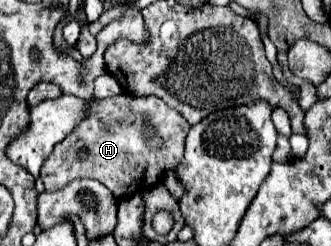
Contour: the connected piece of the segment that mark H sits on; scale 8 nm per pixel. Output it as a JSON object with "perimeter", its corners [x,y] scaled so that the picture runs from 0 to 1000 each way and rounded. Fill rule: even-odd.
{"perimeter":[[[360,382],[317,407],[281,407],[269,463],[215,528],[215,545],[196,553],[190,577],[166,585],[154,634],[130,659],[124,683],[124,732],[136,748],[142,780],[166,780],[190,764],[208,732],[227,724],[281,724],[317,748],[347,805],[390,805],[408,780],[432,780],[438,764],[456,764],[480,748],[498,691],[523,691],[529,667],[541,667],[541,642],[553,642],[553,561],[571,537],[565,488],[541,472],[523,439],[505,439],[492,407],[468,390],[432,390],[408,398],[396,382]],[[432,455],[456,472],[456,504],[468,504],[468,528],[480,537],[492,569],[492,602],[480,618],[456,618],[444,585],[432,585],[426,553],[426,480]],[[257,610],[257,642],[239,642],[239,618]]]}

